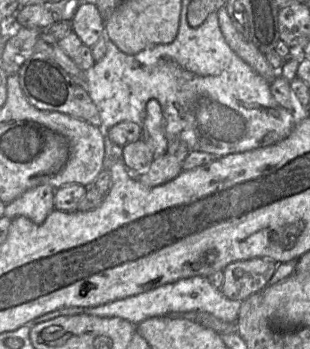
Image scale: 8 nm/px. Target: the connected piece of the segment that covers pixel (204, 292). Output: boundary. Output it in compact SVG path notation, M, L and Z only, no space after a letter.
M194 276L185 279L180 279L173 283L168 283L159 286L155 289L130 296L124 299L119 299L106 303L104 305L81 308L81 307L64 307L55 311L46 313L35 318L28 323L29 326L34 326L39 323L43 323L60 316L71 316L80 313L87 313L89 315L95 315L99 317L119 317L127 320L128 322L138 325L142 321L165 315L182 315L187 312L201 311L213 315L219 320L227 323L236 323L238 314L240 312L242 302L237 300L231 300L226 297L221 289L214 287L207 277Z

